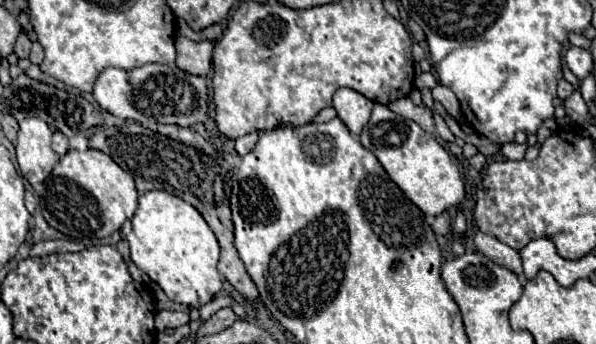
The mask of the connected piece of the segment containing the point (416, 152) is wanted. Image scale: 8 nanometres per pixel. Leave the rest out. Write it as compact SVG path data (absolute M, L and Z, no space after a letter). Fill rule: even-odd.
M374 104L372 118L364 126L360 142L364 148L376 154L388 176L426 216L440 216L464 200L466 192L458 166L452 162L442 144L432 134L424 132L414 120L390 112L384 104Z

